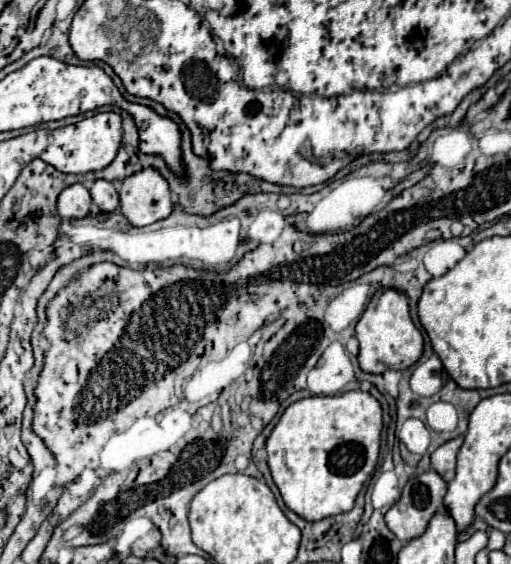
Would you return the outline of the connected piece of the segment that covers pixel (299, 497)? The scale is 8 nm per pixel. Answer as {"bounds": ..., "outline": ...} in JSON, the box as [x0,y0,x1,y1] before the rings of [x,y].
{"bounds":[265,390,381,522],"outline":[[[353,390],[339,396],[307,396],[287,406],[265,444],[269,452],[267,464],[285,506],[309,522],[349,512],[365,480],[377,466],[381,426],[381,404],[363,390]]]}

